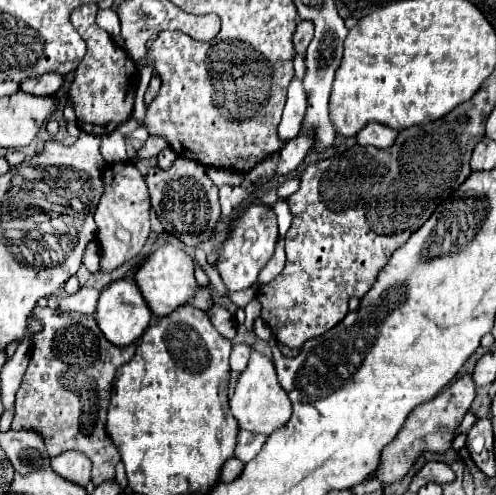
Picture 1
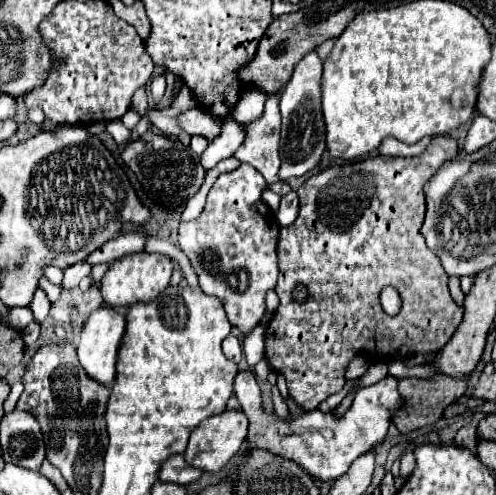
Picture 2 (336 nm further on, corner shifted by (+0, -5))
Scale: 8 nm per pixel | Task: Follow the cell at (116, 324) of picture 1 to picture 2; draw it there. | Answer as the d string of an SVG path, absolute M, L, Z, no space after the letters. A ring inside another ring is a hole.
M98 308L96 312L90 314L90 318L86 320L86 324L82 328L82 336L76 346L80 366L84 368L84 372L90 378L94 378L96 382L100 382L104 386L112 386L112 382L114 382L114 358L118 356L118 342L122 340L124 326L126 326L126 318L122 312L118 312L114 308Z

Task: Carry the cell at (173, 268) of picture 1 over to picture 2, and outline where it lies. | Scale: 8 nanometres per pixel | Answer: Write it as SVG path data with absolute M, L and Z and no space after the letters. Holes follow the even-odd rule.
M136 252L136 254L126 254L110 264L106 274L102 276L100 282L100 292L102 298L108 306L112 308L126 308L132 306L134 302L150 302L150 298L158 296L162 288L170 284L170 274L172 274L172 260L164 254L150 254L150 252Z

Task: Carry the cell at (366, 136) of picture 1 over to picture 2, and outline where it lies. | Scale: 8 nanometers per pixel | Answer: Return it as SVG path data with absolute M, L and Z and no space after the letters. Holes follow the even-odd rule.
M426 136L426 138L422 138L420 142L416 142L416 144L404 144L404 142L398 142L396 138L386 138L386 142L382 142L382 146L378 148L378 152L382 154L382 156L404 156L404 158L414 158L414 156L418 156L418 154L422 154L422 150L430 144L430 136Z

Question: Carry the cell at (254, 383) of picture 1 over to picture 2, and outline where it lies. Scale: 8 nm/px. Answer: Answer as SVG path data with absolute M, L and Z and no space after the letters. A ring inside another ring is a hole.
M230 410L220 416L212 416L206 422L202 422L202 426L198 426L198 430L194 430L190 434L190 442L184 452L184 460L186 460L186 464L202 470L204 474L216 474L240 452L242 442L246 440L246 434L248 434L246 414Z

